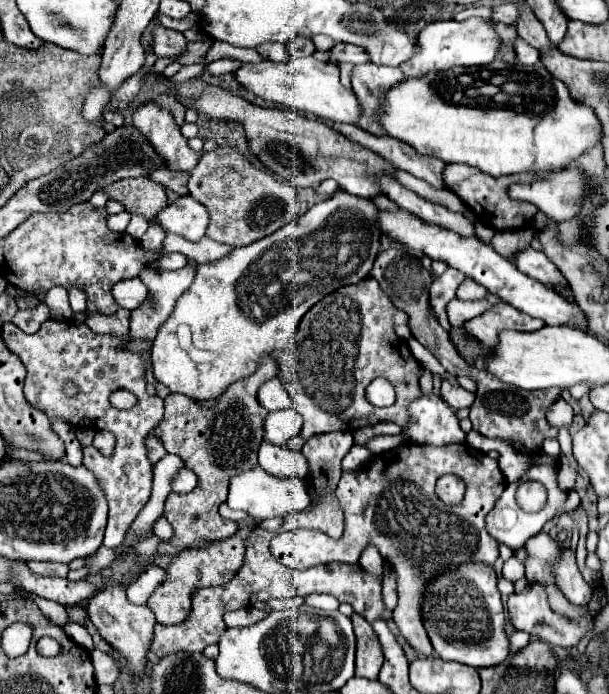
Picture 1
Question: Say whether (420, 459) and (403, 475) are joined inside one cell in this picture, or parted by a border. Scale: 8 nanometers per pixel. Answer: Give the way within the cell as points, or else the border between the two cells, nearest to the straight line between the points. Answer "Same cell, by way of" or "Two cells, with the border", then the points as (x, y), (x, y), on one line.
Same cell, by way of (410, 464)

